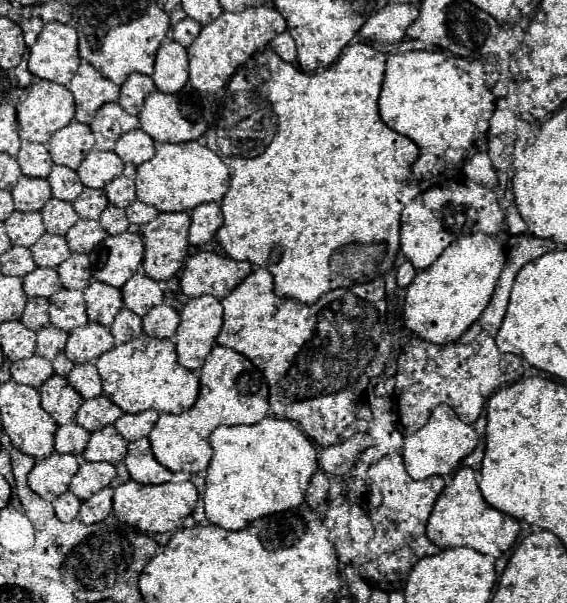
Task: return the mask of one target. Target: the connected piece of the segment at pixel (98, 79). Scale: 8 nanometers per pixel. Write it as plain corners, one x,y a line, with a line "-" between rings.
82,63
78,73
66,83
76,103
76,121
90,123
102,103
118,101
118,85
102,77
92,65

